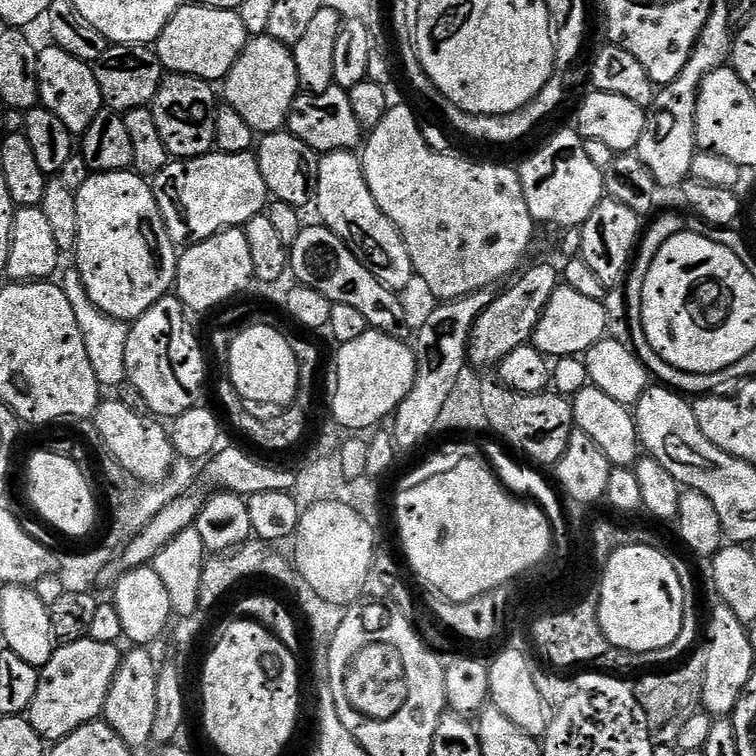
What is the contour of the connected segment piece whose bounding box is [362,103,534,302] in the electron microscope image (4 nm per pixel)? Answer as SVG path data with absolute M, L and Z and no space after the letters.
M393 103L389 107L386 118L367 133L363 148L364 177L370 186L370 194L374 194L374 202L378 202L382 214L394 222L402 242L406 242L413 273L437 296L437 301L457 300L491 289L491 284L508 275L511 277L525 263L524 255L532 244L534 221L530 210L526 210L520 174L515 167L475 164L460 156L435 152L420 133L415 114L404 104Z

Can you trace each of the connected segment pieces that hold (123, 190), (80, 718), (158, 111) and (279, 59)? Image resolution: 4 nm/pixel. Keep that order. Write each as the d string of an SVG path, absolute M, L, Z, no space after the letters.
M132 170L97 172L89 175L87 182L76 191L76 201L78 242L74 268L82 274L82 282L86 282L86 294L90 294L90 302L115 320L131 322L138 319L146 314L146 310L150 310L150 306L154 306L154 302L169 295L176 283L178 248L166 230L166 222L152 193L151 183Z
M87 638L61 643L53 651L50 662L39 669L38 694L34 694L34 702L26 713L28 721L45 742L66 738L66 734L78 730L78 726L101 719L106 694L110 694L121 655L117 645Z
M168 74L161 80L156 98L150 107L154 122L158 122L158 134L162 134L162 142L166 142L169 157L192 160L195 156L205 156L213 151L216 143L214 122L218 92L212 88L215 87L209 81L199 80L196 76Z
M267 34L249 39L242 54L224 77L222 87L223 99L231 108L238 110L238 114L242 114L246 126L250 126L253 133L281 131L287 125L292 103L301 91L292 48Z

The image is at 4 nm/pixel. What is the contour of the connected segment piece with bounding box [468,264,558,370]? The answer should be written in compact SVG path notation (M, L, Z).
M548 264L527 268L515 277L516 285L506 289L501 296L497 295L474 322L468 343L468 362L472 368L483 370L491 364L492 367L499 365L500 360L510 354L510 350L518 350L518 346L531 341L532 331L542 318L542 310L546 310L546 302L550 302L550 294L554 294L558 286L558 272Z

